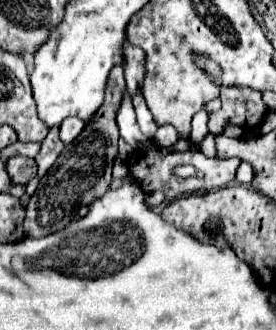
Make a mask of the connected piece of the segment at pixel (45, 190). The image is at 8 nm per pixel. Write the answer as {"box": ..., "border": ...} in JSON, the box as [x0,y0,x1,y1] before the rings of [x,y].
{"box":[23,65,127,237],"border":[[[115,65],[107,81],[105,101],[101,109],[95,113],[93,121],[85,125],[83,133],[73,143],[65,145],[57,163],[53,163],[47,175],[39,181],[37,191],[31,195],[25,207],[27,215],[23,223],[27,237],[47,237],[49,233],[63,229],[67,223],[79,217],[79,209],[83,205],[89,205],[91,201],[95,201],[109,189],[111,167],[117,157],[117,141],[119,141],[119,129],[115,123],[115,115],[117,115],[117,109],[121,105],[125,91],[127,91],[127,85],[123,79],[123,67]]]}

